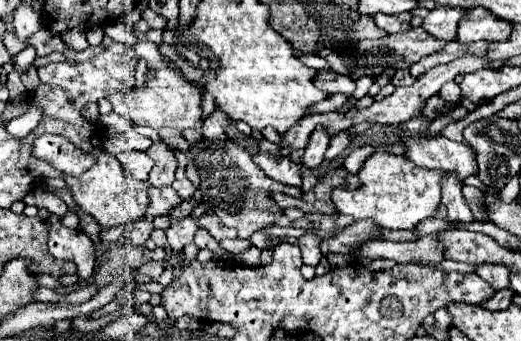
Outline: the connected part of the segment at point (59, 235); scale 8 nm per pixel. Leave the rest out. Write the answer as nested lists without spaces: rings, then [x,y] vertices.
[[[56,214],[46,218],[48,224],[48,248],[52,256],[72,260],[78,266],[80,280],[88,280],[94,272],[94,242],[82,230],[70,230],[62,226]]]

